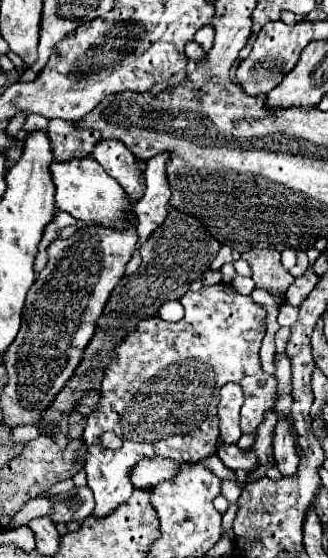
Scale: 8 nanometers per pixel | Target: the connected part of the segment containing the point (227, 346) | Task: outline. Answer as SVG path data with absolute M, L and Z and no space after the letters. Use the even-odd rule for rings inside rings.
M212 284L202 286L200 292L186 292L180 298L186 314L180 322L164 322L158 316L142 320L138 330L116 348L114 362L106 368L106 376L102 380L102 398L98 408L86 416L84 442L90 444L90 452L86 456L86 474L88 486L94 492L96 508L94 516L106 516L120 504L124 504L132 496L130 484L130 468L142 458L152 458L158 454L166 454L166 458L182 460L182 462L198 462L204 456L216 452L218 440L218 388L226 382L236 382L243 389L244 403L240 411L240 427L243 434L255 432L264 420L264 412L274 406L276 384L274 376L266 374L258 360L260 342L266 334L266 326L262 318L266 316L264 308L258 306L252 296L242 296L234 290L232 284ZM106 430L112 430L118 438L124 438L124 446L118 450L100 448L98 436Z

